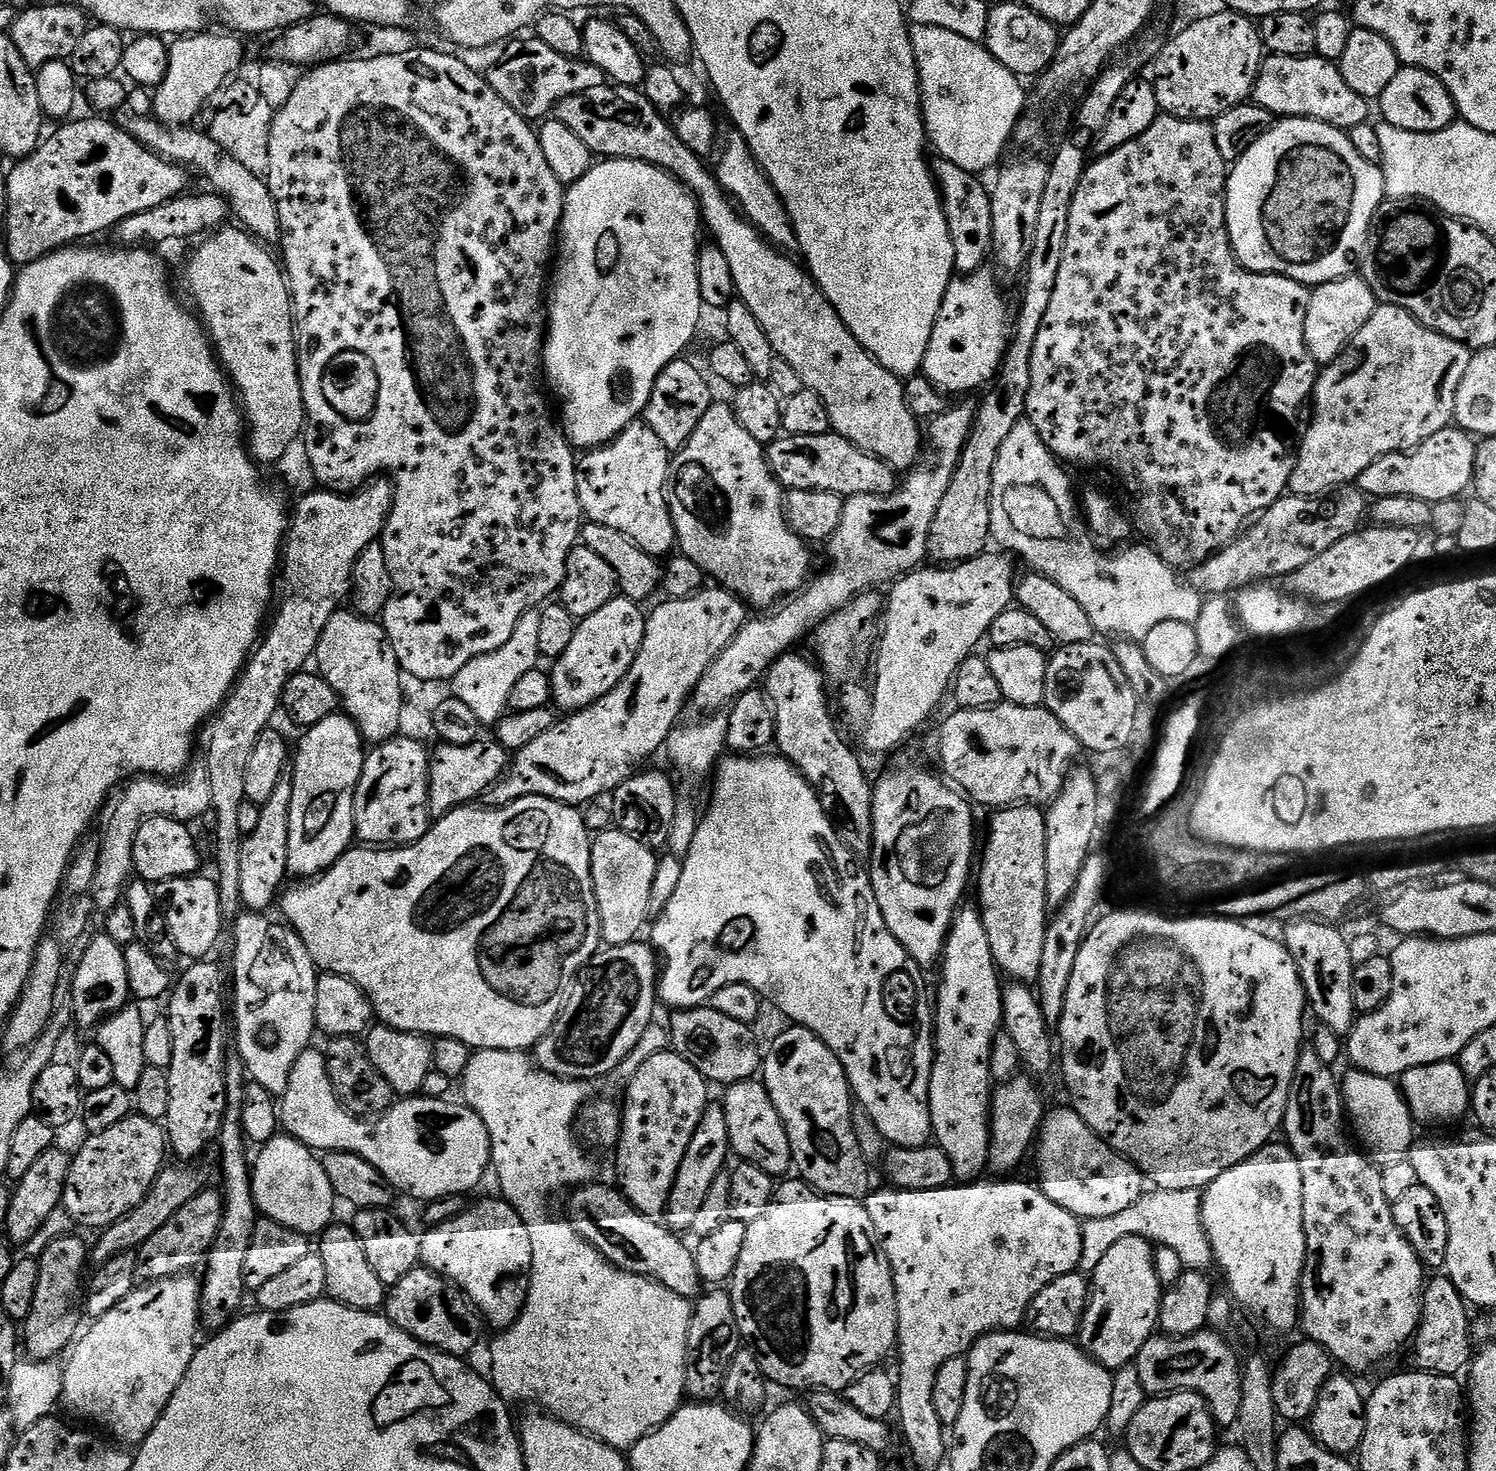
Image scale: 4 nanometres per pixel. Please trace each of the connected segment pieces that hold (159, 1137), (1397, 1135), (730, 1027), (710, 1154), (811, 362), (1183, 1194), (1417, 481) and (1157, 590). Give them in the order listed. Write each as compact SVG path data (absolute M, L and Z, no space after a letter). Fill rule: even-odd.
M133 1114L118 1122L118 1126L110 1126L110 1130L89 1135L87 1139L88 1141L81 1146L80 1153L72 1156L62 1206L70 1214L73 1225L80 1227L81 1224L84 1228L103 1230L118 1223L147 1198L148 1191L166 1167L166 1132L157 1121Z
M1352 1070L1349 1073L1342 1080L1342 1095L1344 1110L1355 1139L1367 1149L1372 1163L1377 1166L1402 1162L1412 1151L1414 1121L1401 1085L1395 1079L1369 1072Z
M710 1006L677 1009L671 1015L668 1029L673 1051L686 1058L709 1083L727 1088L740 1081L753 1079L759 1073L762 1050L758 1048L751 1025L737 1022Z
M709 1103L704 1112L702 1122L698 1122L698 1130L694 1130L694 1138L690 1138L690 1146L686 1150L686 1158L682 1158L682 1166L678 1166L678 1178L674 1178L674 1190L670 1190L668 1210L662 1220L666 1227L677 1234L691 1233L694 1217L706 1199L714 1178L725 1171L724 1164L730 1157L730 1130L726 1130L726 1114L719 1103Z
M605 86L602 88L595 88L594 90L586 90L582 94L574 94L570 98L560 101L554 109L554 118L558 122L562 122L562 126L567 126L573 134L578 134L578 138L582 138L582 142L586 142L588 149L592 151L593 157L607 158L610 160L641 160L647 164L655 164L657 168L661 168L663 172L668 172L675 176L689 192L692 193L697 204L700 205L700 214L702 217L702 224L705 229L712 231L711 239L722 250L722 255L727 259L730 265L730 275L734 278L734 286L736 287L736 294L738 299L745 304L750 310L750 314L754 314L754 318L758 318L758 322L762 322L762 330L766 330L766 338L770 338L770 346L776 351L776 355L780 356L786 362L790 362L790 366L794 366L794 370L798 370L798 378L802 378L805 389L814 394L818 394L818 398L822 400L826 406L826 410L830 414L830 422L832 423L832 431L838 433L842 438L846 438L850 442L854 442L854 446L858 446L864 452L870 453L871 456L877 456L880 460L891 466L894 470L912 470L917 467L916 455L921 455L922 452L922 424L916 415L911 412L910 406L907 405L907 398L904 396L905 381L893 374L890 370L886 370L886 366L882 366L875 358L865 350L858 342L858 338L854 338L854 334L850 334L850 330L842 322L840 315L834 310L834 306L822 294L822 290L816 285L816 281L812 279L811 275L799 263L798 265L792 261L791 255L785 254L779 248L775 248L763 234L761 234L756 227L748 223L740 214L739 208L733 204L732 200L725 192L724 187L716 180L715 171L711 167L708 168L701 157L694 154L694 150L690 150L690 146L686 146L686 142L682 142L682 138L678 138L675 127L671 123L668 124L665 117L662 115L656 105L651 104L645 98L643 91L636 86Z
M1153 1189L1145 1191L1134 1206L1122 1210L1122 1214L1110 1214L1110 1218L1083 1221L1082 1258L1079 1271L1090 1274L1102 1262L1106 1250L1122 1238L1142 1237L1149 1243L1172 1249L1182 1259L1187 1271L1207 1271L1213 1265L1215 1256L1210 1246L1201 1218L1201 1195L1198 1190L1162 1191Z
M1459 426L1443 428L1434 438L1426 438L1410 452L1395 452L1378 458L1366 470L1362 470L1358 487L1365 496L1401 496L1422 498L1432 505L1443 500L1463 497L1463 492L1473 487L1476 479L1476 450L1478 444L1471 432Z
M1027 418L1021 420L1006 442L1002 442L1002 450L998 450L998 462L994 462L994 486L992 487L992 509L990 510L991 539L1001 544L999 547L1013 557L1025 560L1033 573L1050 578L1082 610L1086 610L1093 629L1104 636L1116 636L1120 642L1143 642L1146 634L1159 626L1161 622L1186 622L1195 625L1202 614L1205 597L1197 592L1189 583L1179 580L1177 569L1166 563L1147 543L1132 544L1113 556L1103 556L1096 549L1097 541L1090 531L1081 505L1072 497L1072 484L1063 472L1061 461L1053 456L1052 451L1038 438L1038 430Z

